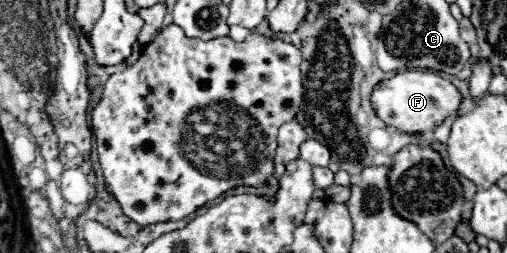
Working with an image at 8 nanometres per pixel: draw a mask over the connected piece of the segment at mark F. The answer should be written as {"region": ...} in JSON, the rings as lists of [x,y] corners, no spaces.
{"region":[[[403,70],[391,78],[381,80],[371,94],[371,106],[375,114],[387,124],[405,134],[433,132],[447,116],[457,116],[461,108],[459,90],[433,70]]]}

